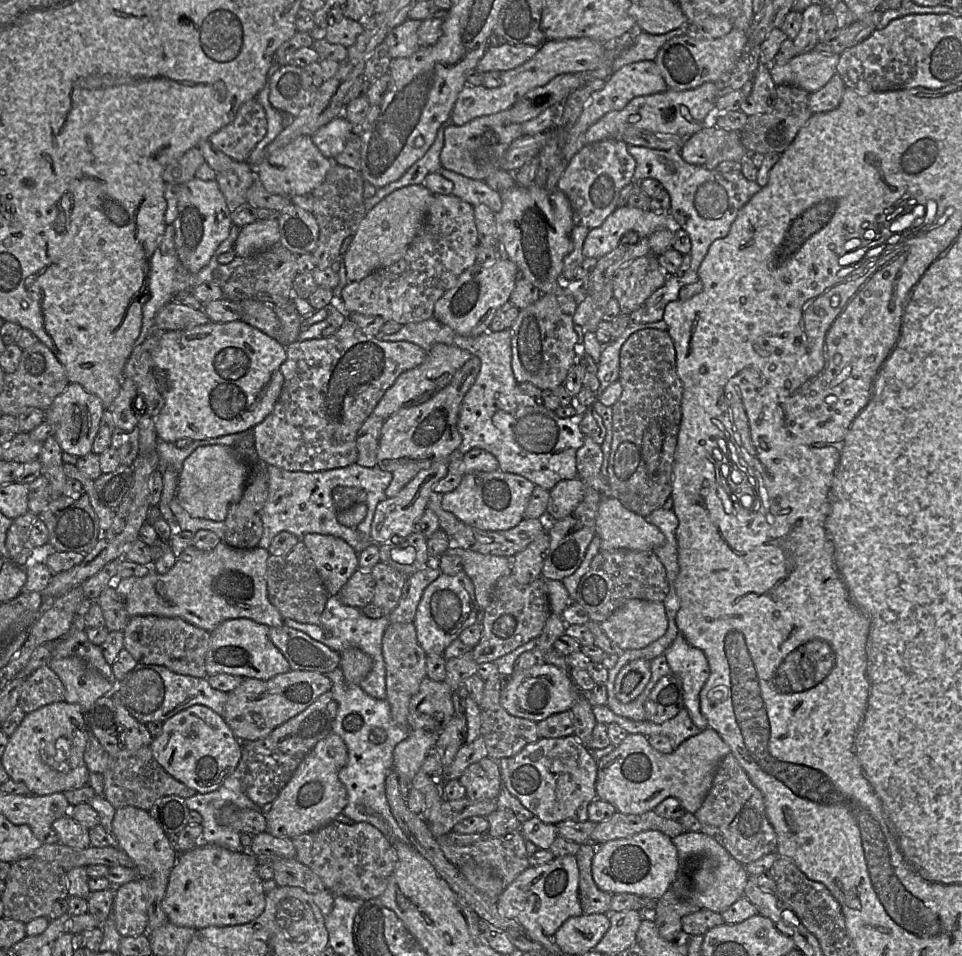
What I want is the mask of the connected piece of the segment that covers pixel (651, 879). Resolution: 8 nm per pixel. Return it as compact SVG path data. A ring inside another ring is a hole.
M647 830L628 838L595 845L592 877L597 887L610 894L631 893L659 900L681 875L678 851L672 839L658 831Z

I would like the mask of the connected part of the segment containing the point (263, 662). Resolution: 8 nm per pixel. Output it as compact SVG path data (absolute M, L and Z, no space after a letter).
M248 618L228 619L210 632L205 668L208 675L227 673L247 678L269 680L289 672L290 664L269 637L270 627Z

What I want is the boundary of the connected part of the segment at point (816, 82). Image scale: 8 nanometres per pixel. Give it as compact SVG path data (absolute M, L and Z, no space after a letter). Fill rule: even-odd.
M815 50L800 54L783 65L772 63L770 74L778 85L793 85L809 93L825 86L836 74L840 55L825 55Z

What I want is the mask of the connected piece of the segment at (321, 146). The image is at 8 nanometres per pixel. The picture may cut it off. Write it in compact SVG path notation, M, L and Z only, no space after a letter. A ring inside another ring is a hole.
M338 116L320 127L311 136L312 141L325 157L334 159L344 150L353 128L345 117Z

